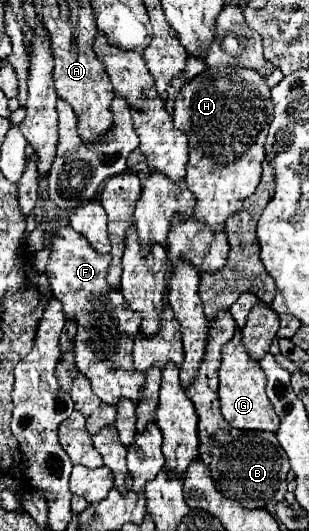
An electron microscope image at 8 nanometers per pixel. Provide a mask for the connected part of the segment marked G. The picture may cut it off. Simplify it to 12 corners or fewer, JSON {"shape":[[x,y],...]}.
{"shape":[[236,332],[222,348],[220,410],[238,430],[276,432],[266,376]]}

